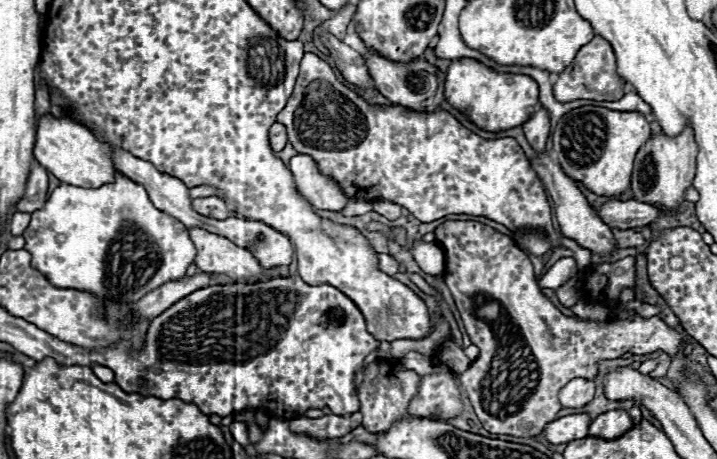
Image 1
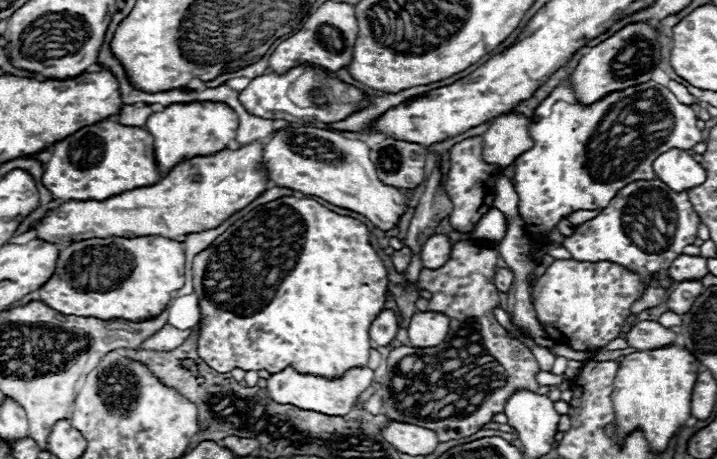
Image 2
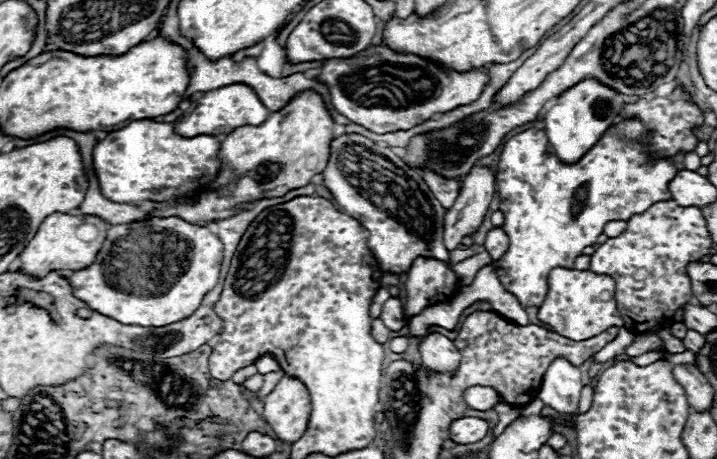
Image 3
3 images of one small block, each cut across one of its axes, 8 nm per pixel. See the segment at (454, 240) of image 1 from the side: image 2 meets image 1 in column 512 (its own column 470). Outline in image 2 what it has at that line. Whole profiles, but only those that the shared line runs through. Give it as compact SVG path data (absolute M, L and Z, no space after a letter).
M468 240L452 246L450 260L438 270L422 270L422 286L432 294L428 310L442 312L450 318L448 338L434 348L412 348L400 346L394 348L388 356L388 372L384 376L384 388L380 388L382 396L382 414L388 420L426 426L438 434L440 440L466 438L476 434L484 424L492 422L494 414L504 412L506 400L520 388L536 390L536 374L540 372L538 362L528 346L508 334L506 328L498 324L492 314L492 308L500 302L498 290L494 286L498 262L498 248L484 246L480 242Z

